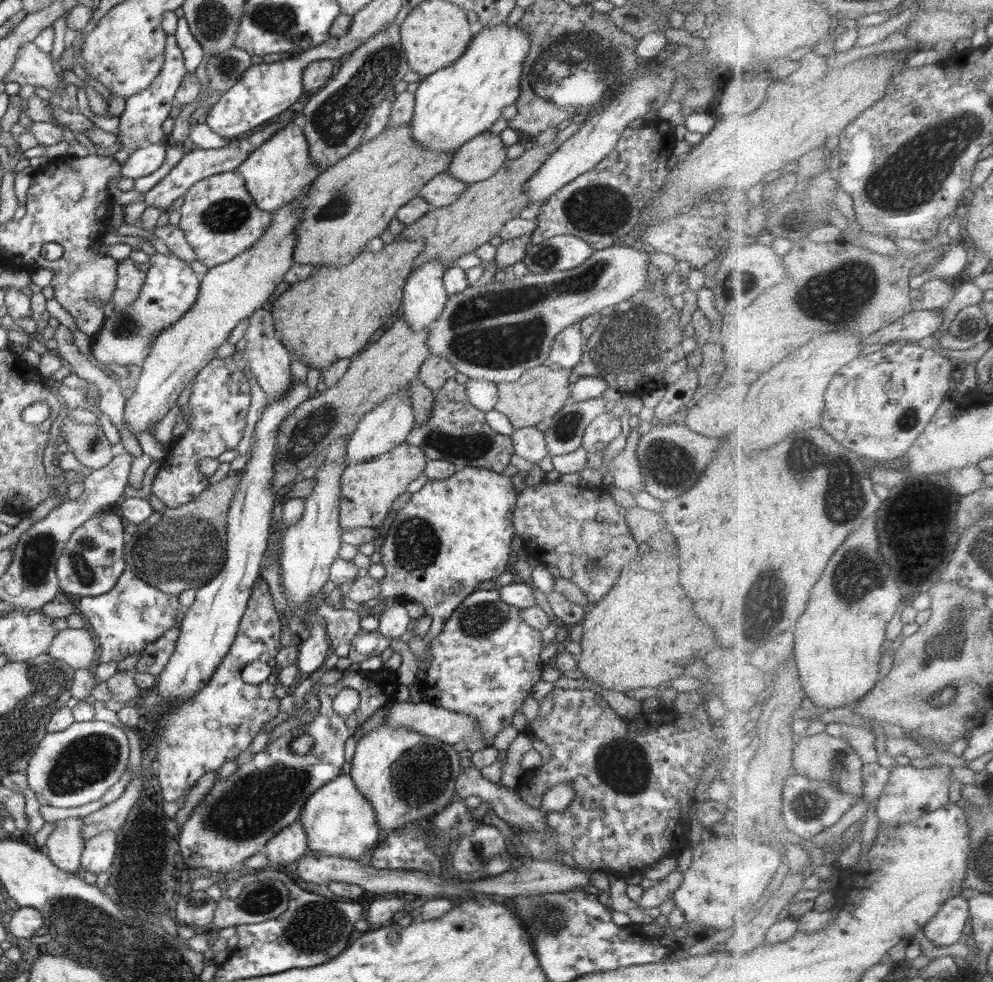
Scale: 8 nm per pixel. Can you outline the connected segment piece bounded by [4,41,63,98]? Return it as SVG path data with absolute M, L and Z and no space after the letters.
M34 41L18 47L14 64L4 80L5 83L16 82L19 85L45 88L52 92L52 98L60 81L63 82L63 79L56 75L52 57L42 52Z

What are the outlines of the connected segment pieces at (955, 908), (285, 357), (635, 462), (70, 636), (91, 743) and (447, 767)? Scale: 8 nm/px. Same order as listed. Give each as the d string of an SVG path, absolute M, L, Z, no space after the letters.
M961 895L950 899L934 920L926 925L925 933L928 939L938 946L954 946L963 942L966 935L966 926L971 920L971 902Z
M263 307L258 308L246 321L248 326L244 336L246 347L243 350L243 359L248 363L247 367L252 371L262 390L266 392L267 400L280 399L292 387L290 352L276 337L274 319L270 311Z
M624 448L618 455L608 460L608 467L605 470L612 473L616 486L633 496L644 490L644 476L642 476L640 460L634 454L634 450Z
M66 628L57 632L48 654L58 658L74 669L90 668L98 662L96 639L88 628L73 630Z
M95 719L74 722L62 732L47 732L24 772L40 805L74 808L94 802L114 788L127 768L128 754L128 737L122 728Z
M382 724L356 741L350 775L372 803L384 836L404 826L426 822L454 799L459 760L453 745L412 729Z

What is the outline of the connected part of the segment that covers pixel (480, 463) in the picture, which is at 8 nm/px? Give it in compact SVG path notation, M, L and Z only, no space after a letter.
M454 377L446 380L442 389L435 390L434 396L430 417L424 423L414 426L406 437L406 443L421 448L429 459L446 459L460 469L475 466L502 474L513 455L510 436L494 431L486 423L485 412L470 404L465 386L459 384Z

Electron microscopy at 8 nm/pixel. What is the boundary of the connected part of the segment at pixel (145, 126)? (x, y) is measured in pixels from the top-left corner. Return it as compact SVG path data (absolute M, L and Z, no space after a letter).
M175 33L166 35L166 47L164 47L164 65L153 80L150 87L142 90L142 93L134 94L126 97L126 110L122 112L120 118L120 126L118 133L118 142L123 145L122 150L132 153L148 147L154 143L160 143L160 140L167 140L162 131L162 124L169 118L172 108L175 108L175 95L178 88L182 85L182 79L188 74L186 66L184 66L183 52L178 47Z

